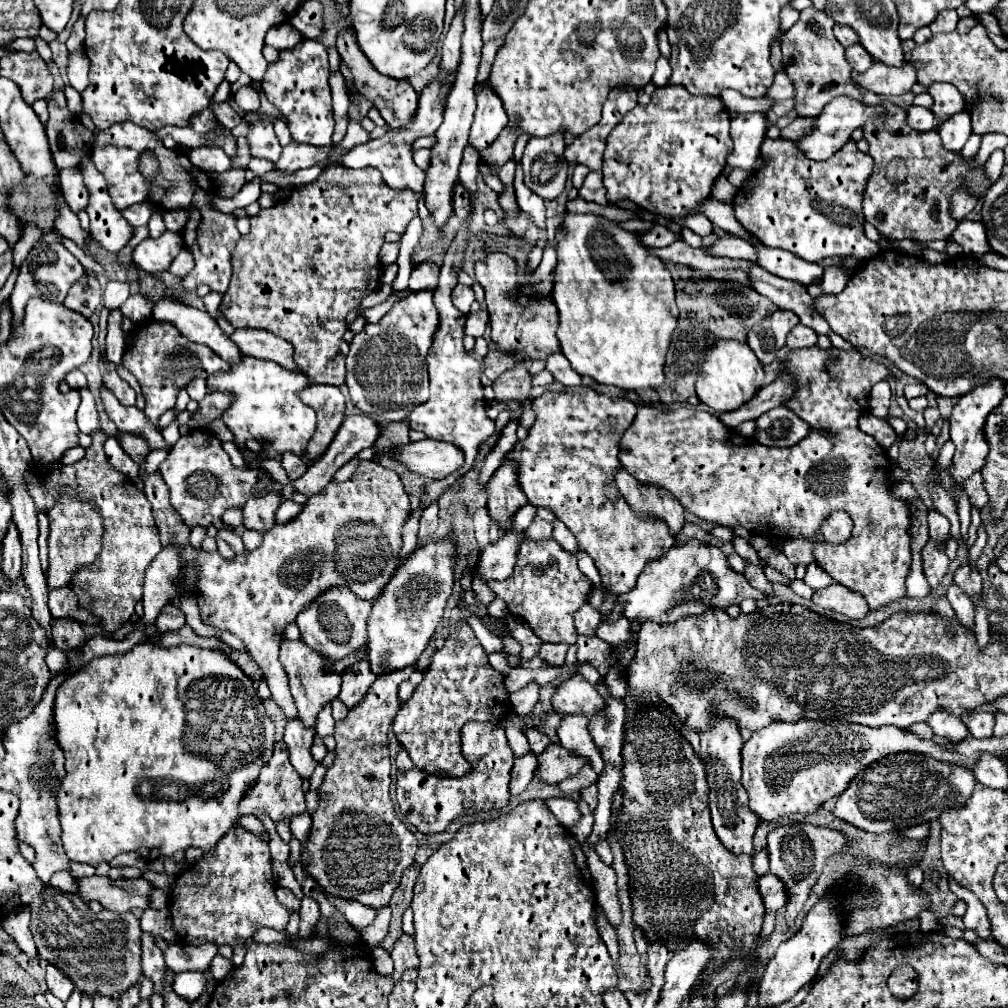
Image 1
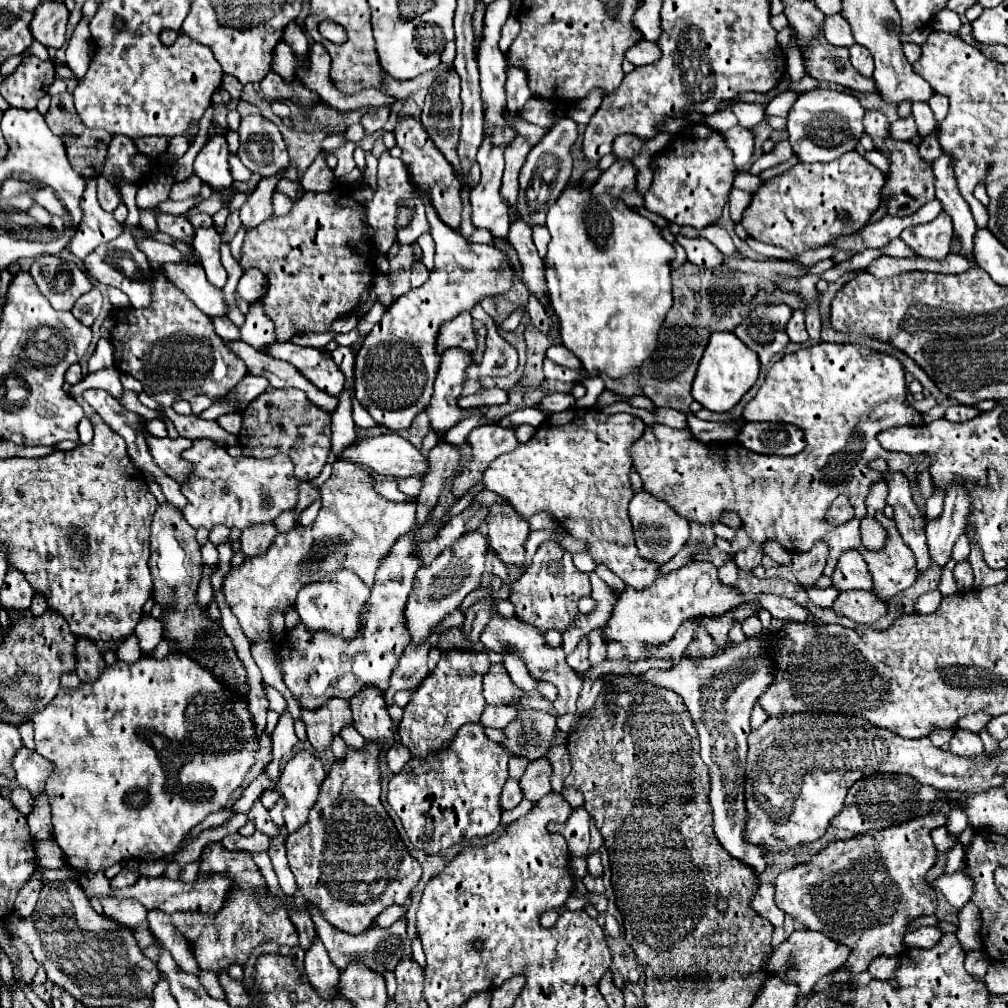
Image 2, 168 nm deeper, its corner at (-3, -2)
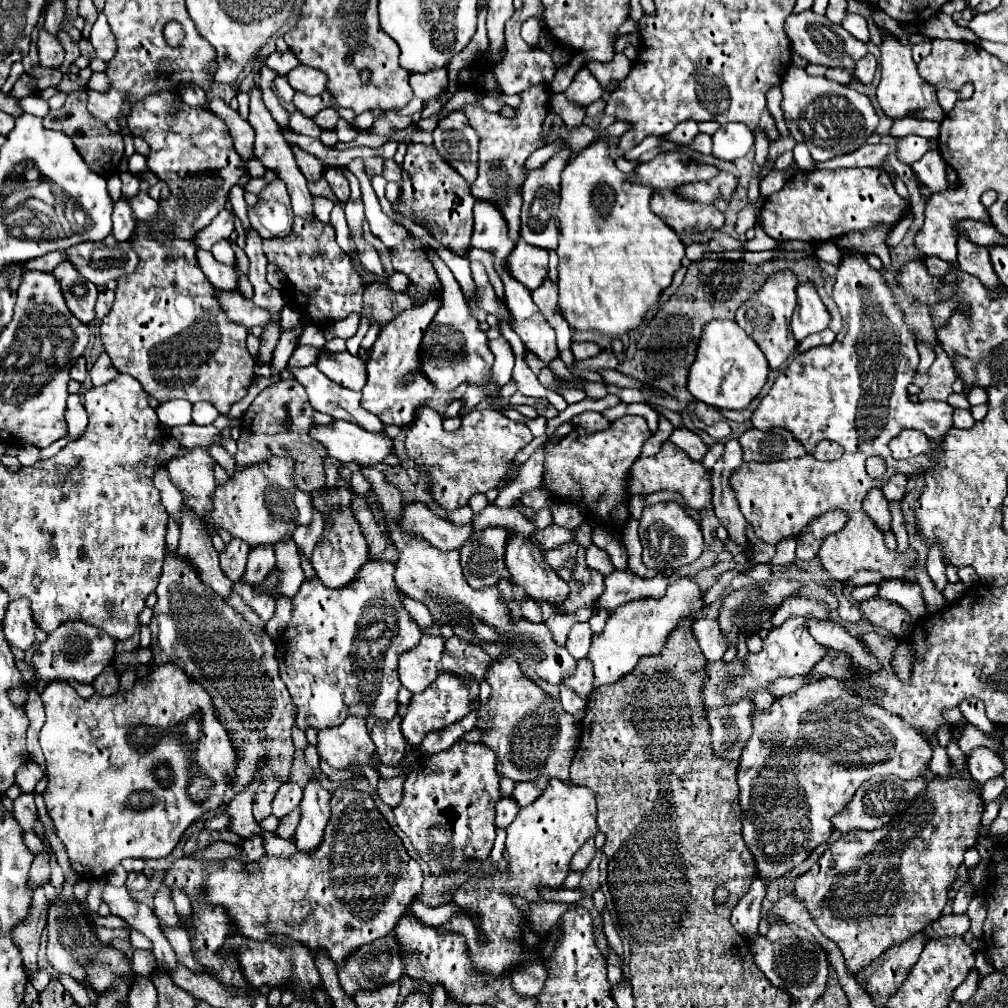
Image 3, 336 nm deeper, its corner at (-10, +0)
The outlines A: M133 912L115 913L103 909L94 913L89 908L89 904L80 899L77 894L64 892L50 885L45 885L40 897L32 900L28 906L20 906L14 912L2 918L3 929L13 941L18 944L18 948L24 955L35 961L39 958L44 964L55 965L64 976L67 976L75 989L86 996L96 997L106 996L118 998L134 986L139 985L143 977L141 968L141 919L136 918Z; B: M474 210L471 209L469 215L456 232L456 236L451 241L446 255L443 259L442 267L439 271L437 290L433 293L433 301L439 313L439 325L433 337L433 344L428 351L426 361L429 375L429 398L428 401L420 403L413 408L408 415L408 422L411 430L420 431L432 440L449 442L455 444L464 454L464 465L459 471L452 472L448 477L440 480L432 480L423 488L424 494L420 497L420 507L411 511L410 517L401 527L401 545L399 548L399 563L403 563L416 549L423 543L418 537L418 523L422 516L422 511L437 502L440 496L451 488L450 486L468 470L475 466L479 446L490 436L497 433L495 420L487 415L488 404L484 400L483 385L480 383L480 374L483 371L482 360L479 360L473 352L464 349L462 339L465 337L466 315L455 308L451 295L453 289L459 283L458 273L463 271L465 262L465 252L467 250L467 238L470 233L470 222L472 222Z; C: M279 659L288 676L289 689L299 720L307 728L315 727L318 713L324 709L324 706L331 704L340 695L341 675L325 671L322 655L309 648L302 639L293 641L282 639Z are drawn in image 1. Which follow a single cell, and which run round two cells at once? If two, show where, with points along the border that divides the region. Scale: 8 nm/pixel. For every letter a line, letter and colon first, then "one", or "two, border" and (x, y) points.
A: two, border (28, 906), (30, 914), (28, 926), (38, 957)
B: one
C: one

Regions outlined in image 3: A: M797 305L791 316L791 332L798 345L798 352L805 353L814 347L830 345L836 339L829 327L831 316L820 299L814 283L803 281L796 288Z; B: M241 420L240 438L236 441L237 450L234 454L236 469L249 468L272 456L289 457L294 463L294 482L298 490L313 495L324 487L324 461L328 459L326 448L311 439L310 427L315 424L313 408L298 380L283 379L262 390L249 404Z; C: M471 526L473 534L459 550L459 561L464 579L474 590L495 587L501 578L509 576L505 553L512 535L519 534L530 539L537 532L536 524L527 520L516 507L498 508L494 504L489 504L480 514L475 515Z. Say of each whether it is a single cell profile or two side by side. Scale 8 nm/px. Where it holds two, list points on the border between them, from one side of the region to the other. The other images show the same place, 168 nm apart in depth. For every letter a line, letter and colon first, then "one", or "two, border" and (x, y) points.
A: two, border (829, 328), (810, 333), (799, 342)
B: one
C: two, border (473, 532), (491, 526), (507, 526), (516, 533)

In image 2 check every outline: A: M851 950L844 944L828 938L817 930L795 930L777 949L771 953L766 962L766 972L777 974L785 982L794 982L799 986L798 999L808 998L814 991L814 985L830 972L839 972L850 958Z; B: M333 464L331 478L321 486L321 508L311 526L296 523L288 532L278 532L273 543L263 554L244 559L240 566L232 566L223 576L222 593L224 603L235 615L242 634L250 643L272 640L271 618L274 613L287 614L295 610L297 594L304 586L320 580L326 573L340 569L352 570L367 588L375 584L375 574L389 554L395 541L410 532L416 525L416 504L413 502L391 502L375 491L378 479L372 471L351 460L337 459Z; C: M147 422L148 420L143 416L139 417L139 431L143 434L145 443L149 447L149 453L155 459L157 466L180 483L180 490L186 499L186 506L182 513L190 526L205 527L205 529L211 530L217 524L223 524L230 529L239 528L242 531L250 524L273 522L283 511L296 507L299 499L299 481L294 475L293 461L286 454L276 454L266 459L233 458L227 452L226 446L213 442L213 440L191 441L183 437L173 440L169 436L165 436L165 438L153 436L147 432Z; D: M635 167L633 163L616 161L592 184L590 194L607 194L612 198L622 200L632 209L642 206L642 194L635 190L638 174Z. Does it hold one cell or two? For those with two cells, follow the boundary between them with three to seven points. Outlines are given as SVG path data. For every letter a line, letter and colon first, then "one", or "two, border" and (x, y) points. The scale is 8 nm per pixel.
A: one
B: one
C: two, border (193, 441), (180, 456), (191, 466), (181, 483)
D: one

